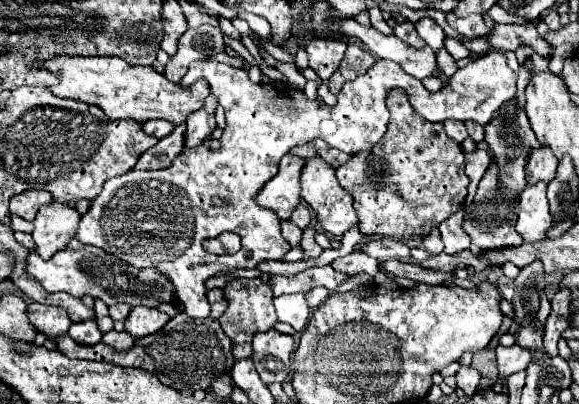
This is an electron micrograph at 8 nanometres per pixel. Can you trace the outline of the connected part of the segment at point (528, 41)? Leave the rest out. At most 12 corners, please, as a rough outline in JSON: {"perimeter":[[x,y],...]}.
{"perimeter":[[532,21],[496,25],[494,49],[516,51],[532,47],[552,59],[552,47],[538,35]]}

